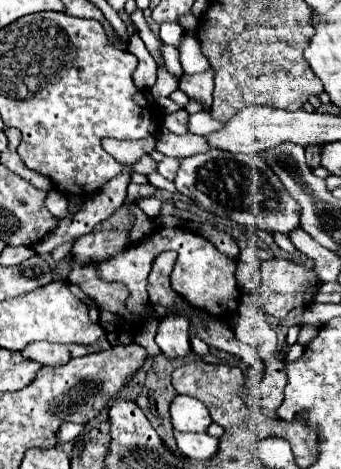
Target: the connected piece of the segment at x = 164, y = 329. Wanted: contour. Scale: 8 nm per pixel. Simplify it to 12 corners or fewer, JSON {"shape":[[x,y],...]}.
{"shape":[[182,316],[160,320],[156,344],[168,358],[192,352]]}

